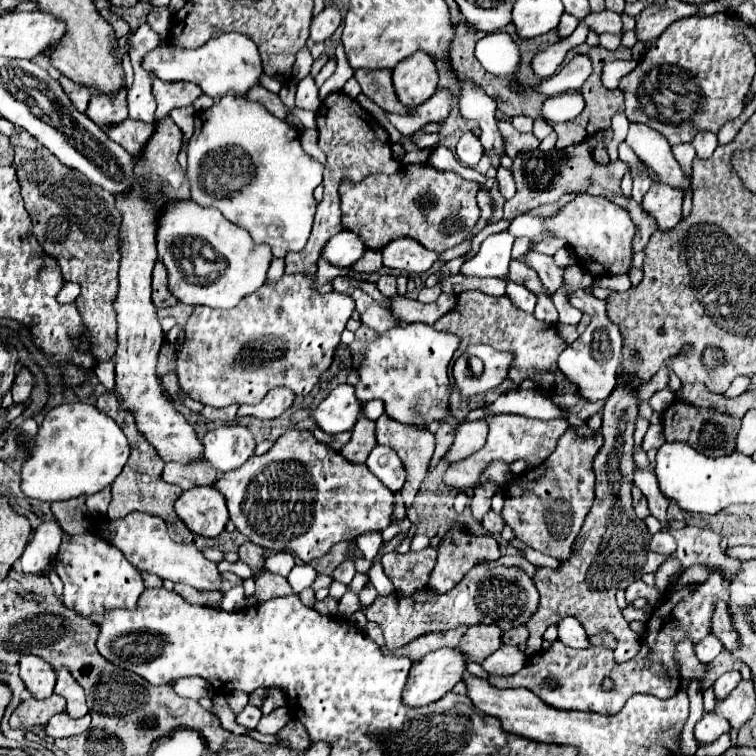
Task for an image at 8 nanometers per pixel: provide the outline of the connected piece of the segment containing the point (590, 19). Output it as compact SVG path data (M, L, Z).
M605 10L601 13L590 13L584 19L585 24L598 35L602 33L621 33L622 19L621 15L611 10Z

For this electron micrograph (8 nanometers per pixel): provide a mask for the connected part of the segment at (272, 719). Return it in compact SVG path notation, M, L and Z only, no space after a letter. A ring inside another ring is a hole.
M279 707L270 714L264 715L256 729L262 734L276 734L290 719L291 716L288 707Z

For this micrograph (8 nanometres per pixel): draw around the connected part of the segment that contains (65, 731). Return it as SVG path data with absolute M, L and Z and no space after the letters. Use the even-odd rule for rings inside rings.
M60 712L60 714L52 716L50 722L46 724L46 734L52 738L64 738L64 736L80 734L80 732L88 730L88 726L90 726L90 714L76 720L76 718L68 718L66 712Z

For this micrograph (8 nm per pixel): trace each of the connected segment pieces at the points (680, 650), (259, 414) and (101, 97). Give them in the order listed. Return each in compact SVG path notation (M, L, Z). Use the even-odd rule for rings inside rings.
M686 638L686 640L682 640L680 644L678 644L678 648L676 648L676 658L678 658L678 662L680 662L680 674L682 674L682 678L686 678L688 682L698 682L698 690L702 692L702 686L704 686L704 678L706 678L706 674L708 674L708 664L704 664L704 662L700 662L698 658L696 658L696 654L692 652L692 642Z
M286 386L272 388L260 404L242 404L238 408L238 416L256 416L256 418L278 418L286 408L290 408L294 402L294 394Z
M122 86L116 94L100 94L100 92L94 92L92 98L90 98L90 104L88 104L86 114L98 126L122 122L124 118L128 118L126 96L128 96L126 86Z

